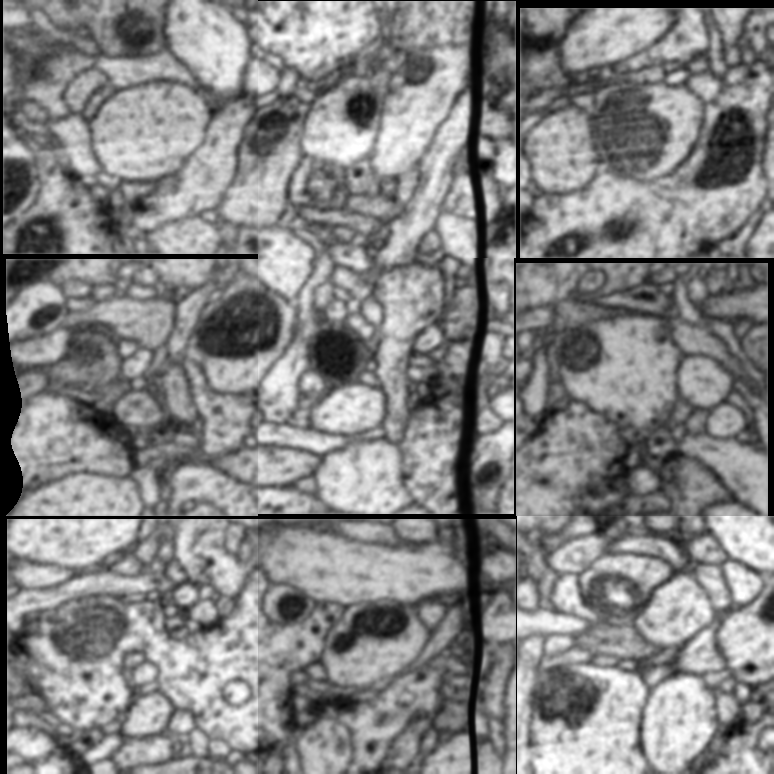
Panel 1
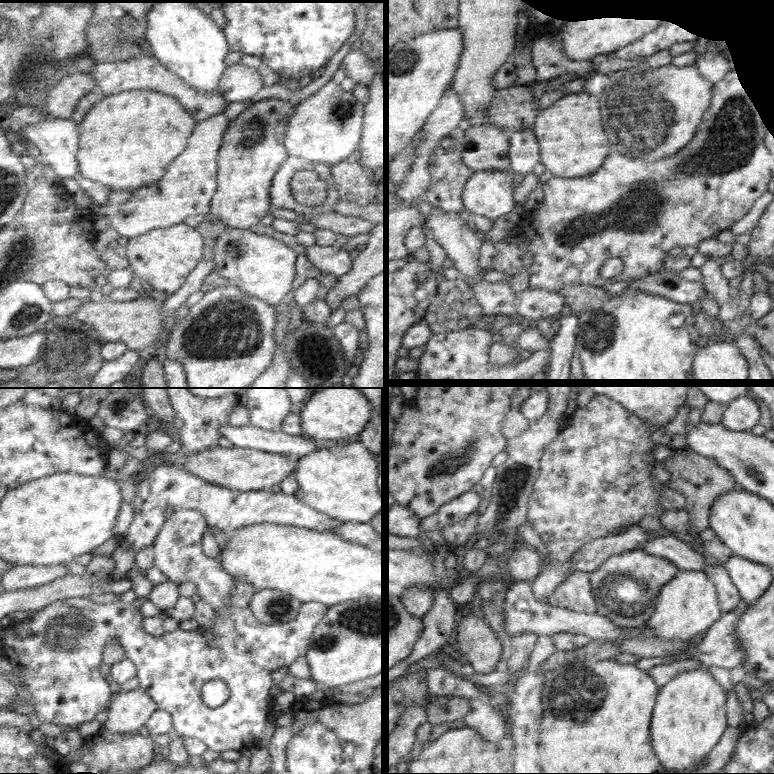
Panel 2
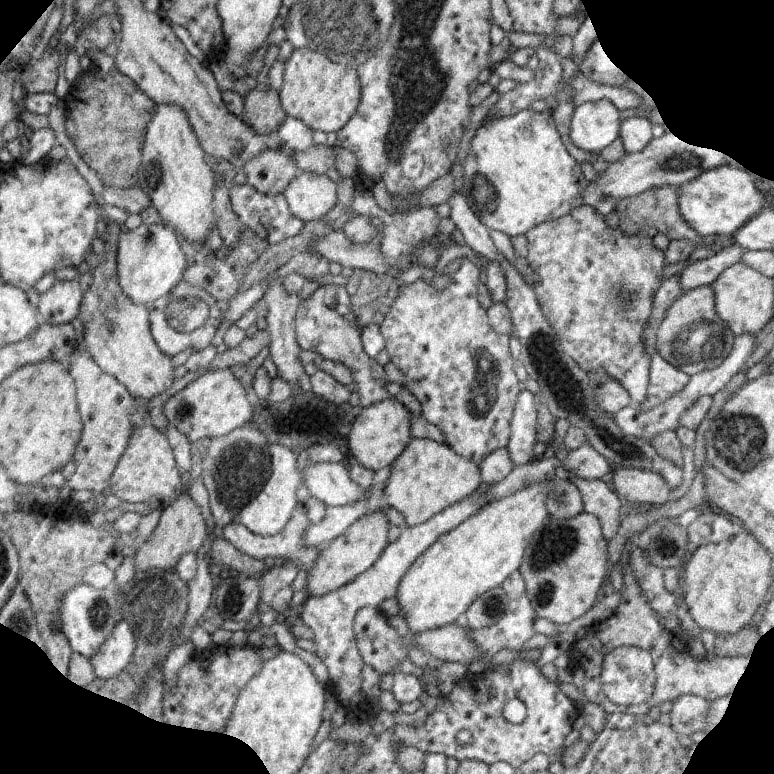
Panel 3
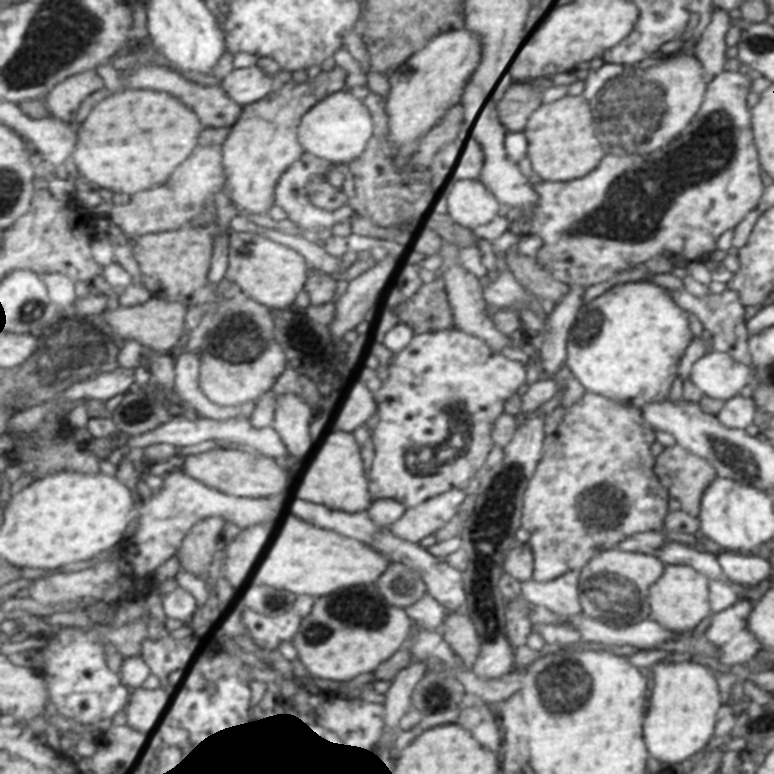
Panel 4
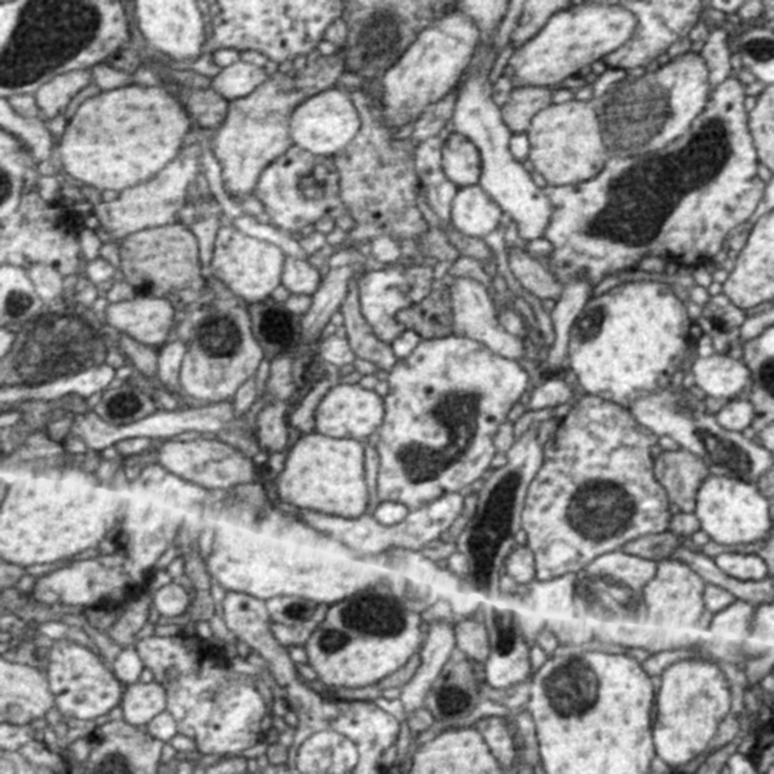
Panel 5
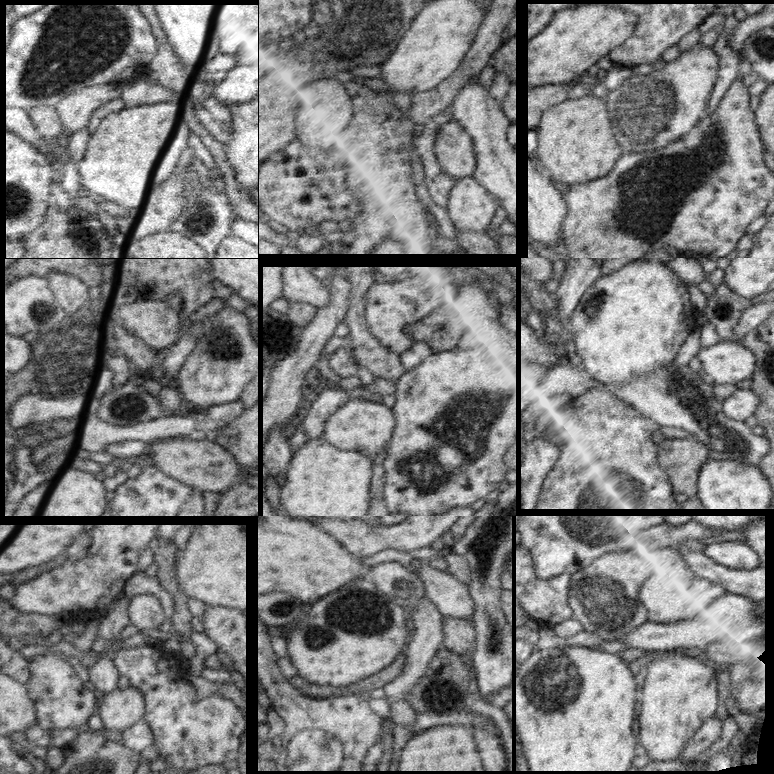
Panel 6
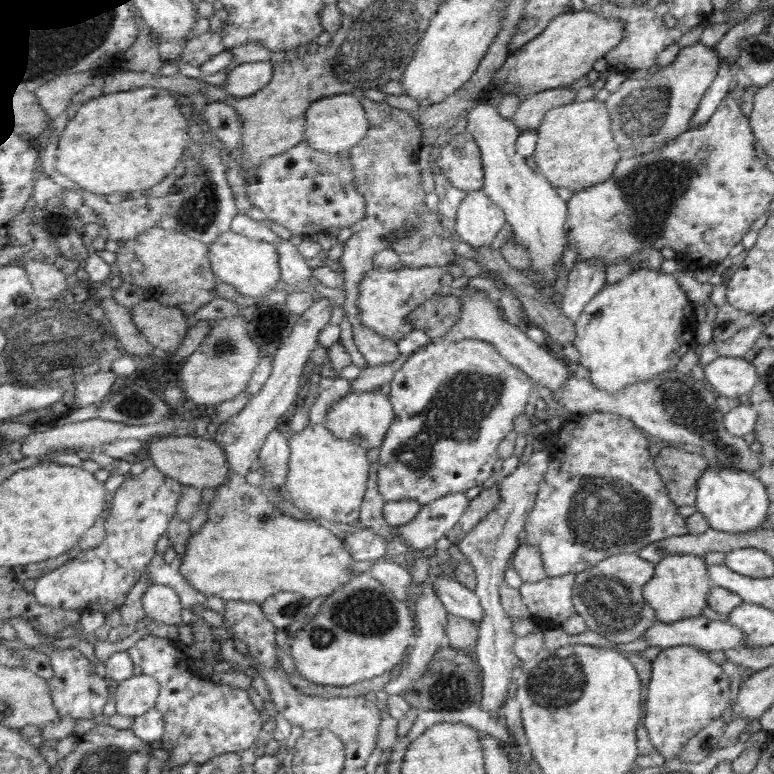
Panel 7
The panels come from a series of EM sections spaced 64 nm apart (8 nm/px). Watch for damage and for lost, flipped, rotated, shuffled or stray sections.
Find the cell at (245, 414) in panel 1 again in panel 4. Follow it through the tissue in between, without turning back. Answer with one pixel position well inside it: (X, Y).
(188, 364)

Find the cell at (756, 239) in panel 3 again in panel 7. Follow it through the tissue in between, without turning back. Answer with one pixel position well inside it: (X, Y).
(752, 563)

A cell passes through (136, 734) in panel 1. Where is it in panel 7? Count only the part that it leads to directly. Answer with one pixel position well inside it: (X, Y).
(139, 695)

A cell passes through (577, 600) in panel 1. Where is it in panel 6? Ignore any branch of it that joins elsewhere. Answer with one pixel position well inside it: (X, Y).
(546, 602)

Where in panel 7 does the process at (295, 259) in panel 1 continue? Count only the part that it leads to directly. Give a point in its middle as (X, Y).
(254, 267)

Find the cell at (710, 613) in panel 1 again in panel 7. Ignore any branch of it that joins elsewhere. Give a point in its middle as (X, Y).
(679, 585)

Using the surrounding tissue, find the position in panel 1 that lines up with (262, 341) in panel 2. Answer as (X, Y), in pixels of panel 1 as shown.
(274, 336)

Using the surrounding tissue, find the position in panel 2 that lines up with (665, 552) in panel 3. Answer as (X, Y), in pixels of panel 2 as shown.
(441, 705)

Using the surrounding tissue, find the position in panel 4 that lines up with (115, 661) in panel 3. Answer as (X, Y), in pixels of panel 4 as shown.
(9, 357)

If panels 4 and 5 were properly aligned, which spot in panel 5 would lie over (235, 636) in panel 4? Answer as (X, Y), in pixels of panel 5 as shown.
(254, 644)

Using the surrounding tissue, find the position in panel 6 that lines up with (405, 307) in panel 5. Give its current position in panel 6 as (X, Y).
(414, 320)

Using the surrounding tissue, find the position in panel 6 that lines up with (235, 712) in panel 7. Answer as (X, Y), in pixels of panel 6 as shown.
(221, 723)

